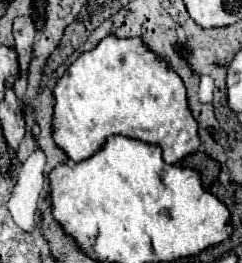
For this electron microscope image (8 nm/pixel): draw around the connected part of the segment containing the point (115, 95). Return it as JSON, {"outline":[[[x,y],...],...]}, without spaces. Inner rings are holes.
{"outline":[[[103,38],[93,50],[81,54],[67,68],[67,74],[57,80],[53,98],[53,140],[75,162],[95,154],[105,144],[107,136],[113,134],[135,138],[145,144],[157,144],[163,150],[163,160],[167,164],[181,162],[199,146],[197,122],[187,108],[187,96],[181,78],[167,70],[165,62],[159,60],[149,48],[145,48],[139,38]]]}

